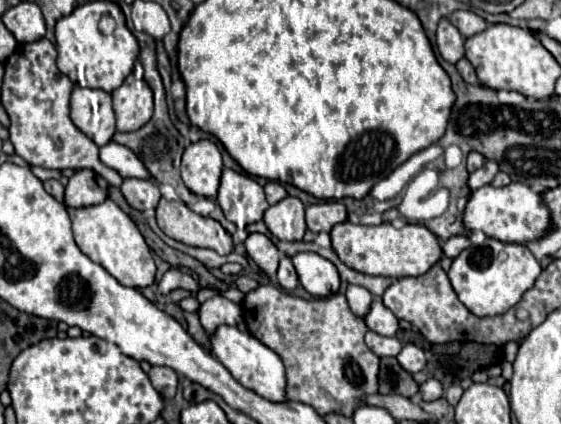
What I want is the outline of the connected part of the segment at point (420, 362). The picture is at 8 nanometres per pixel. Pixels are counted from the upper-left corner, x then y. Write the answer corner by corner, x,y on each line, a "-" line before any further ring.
405,344
403,350
397,354
397,360
411,374
423,370
427,365
425,351
422,348
417,348
415,344

